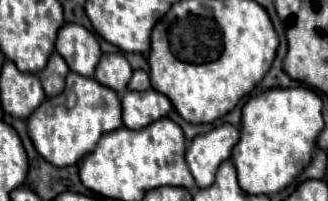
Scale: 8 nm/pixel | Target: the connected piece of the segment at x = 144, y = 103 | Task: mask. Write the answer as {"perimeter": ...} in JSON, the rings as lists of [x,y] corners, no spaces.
{"perimeter":[[[147,89],[145,93],[127,91],[121,97],[121,107],[123,107],[123,125],[127,129],[137,131],[165,117],[173,105],[165,95],[157,93],[155,89]]]}

